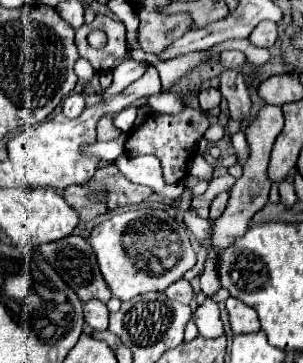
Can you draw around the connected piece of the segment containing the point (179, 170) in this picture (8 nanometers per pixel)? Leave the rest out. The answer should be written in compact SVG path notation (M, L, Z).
M188 104L178 114L150 112L148 118L140 126L136 126L132 132L128 132L128 140L126 140L124 148L126 148L128 156L154 154L162 162L162 172L164 172L166 184L176 184L188 174L188 162L196 154L196 144L208 130L208 126L210 126L208 118L204 118L204 114L198 108L192 108Z

